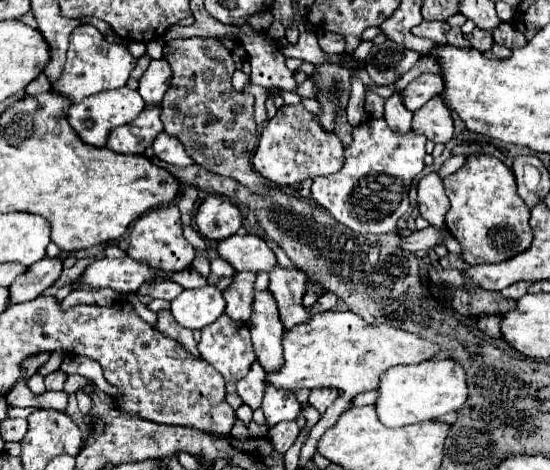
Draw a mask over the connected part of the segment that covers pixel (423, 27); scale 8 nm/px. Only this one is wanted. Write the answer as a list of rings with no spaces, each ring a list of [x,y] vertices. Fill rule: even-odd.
[[[422,21],[420,25],[416,25],[412,29],[412,33],[416,37],[428,37],[438,45],[446,43],[446,31],[450,29],[450,25],[446,21]]]

